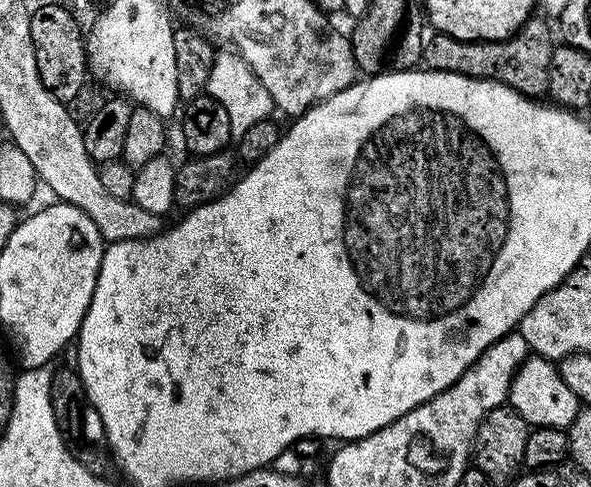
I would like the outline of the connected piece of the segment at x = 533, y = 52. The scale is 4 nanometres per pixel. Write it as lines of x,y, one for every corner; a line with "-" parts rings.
532,17
512,38
498,41
468,41
438,33
432,34
432,39
430,36
423,45
422,66
429,71
452,71
458,75
490,77
521,95
546,96
549,61
556,49
556,44
551,43
551,31
546,22
548,23
546,18

